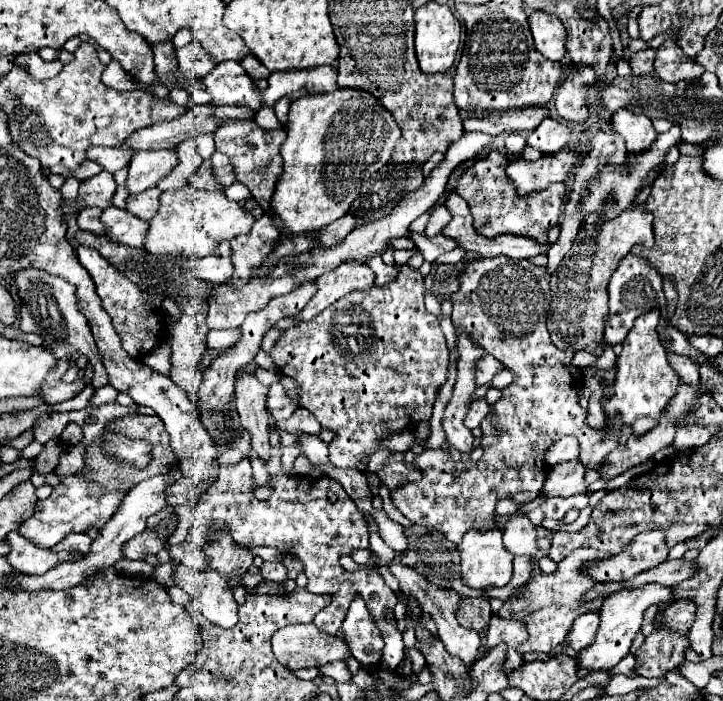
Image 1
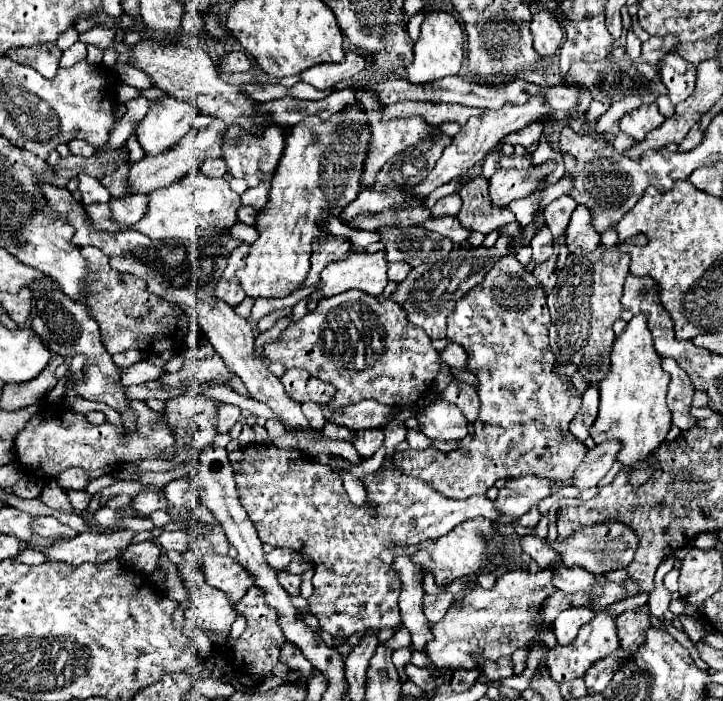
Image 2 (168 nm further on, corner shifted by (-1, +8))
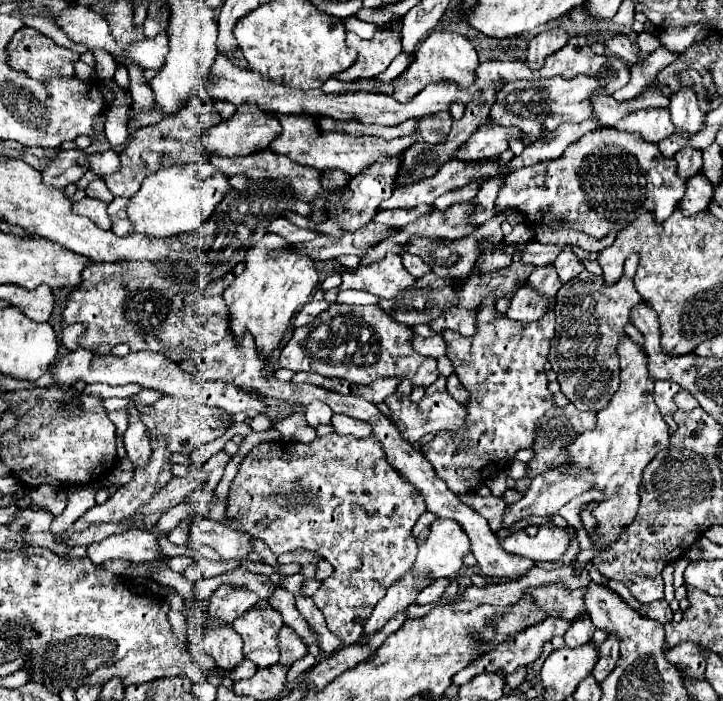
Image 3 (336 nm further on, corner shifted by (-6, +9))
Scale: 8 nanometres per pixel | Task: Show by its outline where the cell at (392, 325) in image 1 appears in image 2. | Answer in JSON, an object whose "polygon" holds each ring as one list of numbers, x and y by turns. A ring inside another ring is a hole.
{"polygon":[[348,291,336,297,322,299,314,311,292,323,284,331,284,337,280,341,264,345,264,355,270,361,282,363,284,369,306,369,320,381,334,385,338,389,334,401,330,403,330,407,334,409,342,409,364,399,376,399,386,405,414,403,430,391,434,377,440,373,438,353,424,329,412,325,392,299,378,301,376,297,360,291]]}

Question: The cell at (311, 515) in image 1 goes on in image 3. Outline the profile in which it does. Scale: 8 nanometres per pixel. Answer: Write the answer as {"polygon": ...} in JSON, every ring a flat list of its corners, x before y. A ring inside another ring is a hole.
{"polygon":[[333,432,319,436,309,444,293,440,261,442,241,460,239,472,229,488,229,514,243,524,247,534,261,538,275,556,305,548,321,554,333,566,333,574,321,580,313,600,325,614,327,628,337,634,345,646,359,640,363,634,363,620,371,616,387,588,401,580,413,566,417,544,411,530,425,512,423,496,415,492,413,484,409,484,389,460,385,460,385,452,375,436,359,440]]}

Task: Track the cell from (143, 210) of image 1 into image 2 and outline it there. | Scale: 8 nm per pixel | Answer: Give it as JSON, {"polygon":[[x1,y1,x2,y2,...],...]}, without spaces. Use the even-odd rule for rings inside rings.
{"polygon":[[128,195,124,199,110,199,108,205,112,209,112,219,118,225,134,225,144,217,144,209,148,207,148,197,146,195]]}

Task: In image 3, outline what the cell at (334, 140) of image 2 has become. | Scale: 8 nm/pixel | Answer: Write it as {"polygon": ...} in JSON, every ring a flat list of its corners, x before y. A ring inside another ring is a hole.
{"polygon":[[265,234,257,246,259,248,249,248,245,252,245,270,223,292,223,298,229,308,233,334,241,338,241,334,249,330,255,338,255,346,269,356,271,350,279,346,295,312,311,300,317,286,317,270,315,260,295,250,279,234]]}

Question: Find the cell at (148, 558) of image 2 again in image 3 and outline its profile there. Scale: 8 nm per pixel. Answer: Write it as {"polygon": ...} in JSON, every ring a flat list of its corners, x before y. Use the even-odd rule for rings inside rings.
{"polygon":[[157,534,157,542,159,542,159,552,163,558,173,558,173,556,193,556,195,550,189,546,175,546,167,540,167,534]]}

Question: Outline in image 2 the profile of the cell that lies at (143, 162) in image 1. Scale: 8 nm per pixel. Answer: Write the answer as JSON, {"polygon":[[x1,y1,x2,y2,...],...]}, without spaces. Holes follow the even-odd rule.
{"polygon":[[162,95,162,97,154,99,148,115,140,121,140,125,136,129,136,137,142,145,142,149,146,151,146,155,156,155,156,153,162,153,162,151,174,147,190,131,196,113,198,113,198,109,190,99,180,101,172,95]]}

